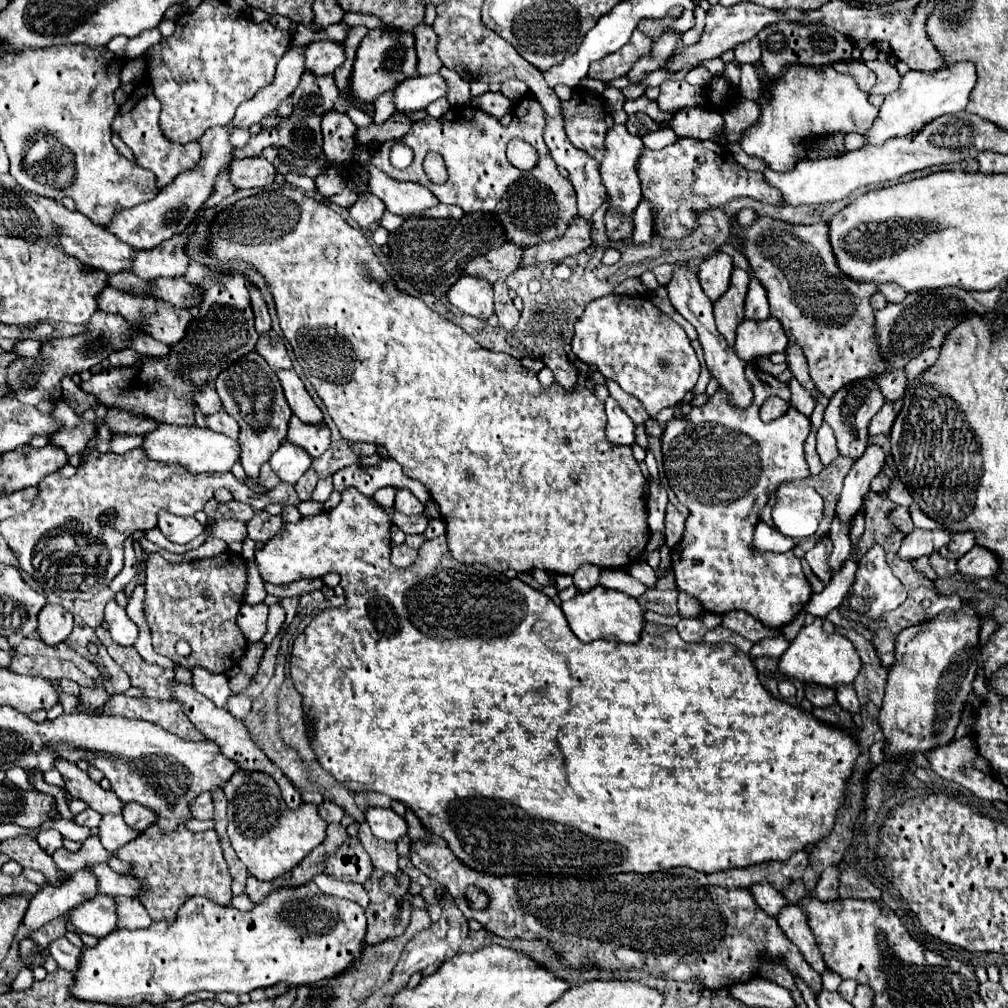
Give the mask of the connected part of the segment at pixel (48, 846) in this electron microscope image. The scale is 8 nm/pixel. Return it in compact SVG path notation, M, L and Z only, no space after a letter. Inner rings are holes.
M41 830L39 834L37 834L37 842L39 842L39 846L51 856L57 848L61 848L63 844L61 844L61 834L57 832L57 830ZM55 836L59 836L57 840L55 840Z

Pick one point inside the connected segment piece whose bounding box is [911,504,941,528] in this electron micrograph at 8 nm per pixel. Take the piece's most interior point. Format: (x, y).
(921, 521)

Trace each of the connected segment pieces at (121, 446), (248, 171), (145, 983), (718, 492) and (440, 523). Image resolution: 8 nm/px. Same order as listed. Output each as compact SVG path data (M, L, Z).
M113 436L111 440L111 450L113 452L127 452L131 448L139 448L143 442L143 436Z
M261 158L237 160L231 164L231 182L237 188L265 188L275 182L275 166Z
M307 882L301 886L281 886L271 890L263 902L255 904L251 910L241 912L233 906L219 906L213 904L211 900L203 898L203 896L191 896L175 914L173 920L161 920L161 922L153 922L151 928L141 928L141 930L113 930L111 934L107 934L105 938L99 940L99 944L95 948L83 948L83 964L79 964L79 972L75 972L75 984L71 986L73 996L87 1000L87 1002L105 1002L105 1004L115 1004L115 1006L131 1006L131 1004L139 1004L139 1002L149 1002L155 1006L161 1006L167 1000L181 1000L187 994L193 992L201 992L201 990L209 990L209 992L233 992L233 994L249 994L257 988L267 988L267 986L275 986L275 984L287 984L287 986L307 986L307 984L317 984L325 978L335 978L339 974L343 974L355 960L359 960L359 956L363 954L365 948L365 930L367 930L367 922L365 922L365 912L359 904L353 904L345 898L337 898L337 896L329 896L323 894L315 882Z
M753 364L745 366L747 378L753 384L755 400L751 408L739 410L727 404L727 396L723 392L715 392L703 406L695 408L687 418L673 418L665 426L663 434L663 466L669 478L669 486L675 496L689 508L689 518L685 524L685 534L677 548L671 550L671 568L675 574L677 590L697 598L707 612L725 614L731 610L749 612L753 618L761 620L769 628L783 628L789 624L809 602L811 586L801 574L801 562L793 552L751 552L751 540L755 524L759 522L759 514L763 506L769 502L771 494L779 484L801 480L809 476L809 464L803 454L805 438L811 432L809 416L801 414L797 408L789 406L789 410L773 420L761 422L759 408L769 396L779 396L789 402L791 392L789 384L779 382L775 376L759 372Z
M437 517L429 520L428 527L426 528L423 535L429 540L431 538L445 534L446 525L441 517Z

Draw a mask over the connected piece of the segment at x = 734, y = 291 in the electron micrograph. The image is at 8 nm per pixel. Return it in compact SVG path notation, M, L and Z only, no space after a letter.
M735 268L731 276L731 288L719 300L713 302L717 332L721 332L721 336L727 340L731 348L735 346L735 328L745 318L743 306L745 306L747 284L749 284L749 274L741 268Z

